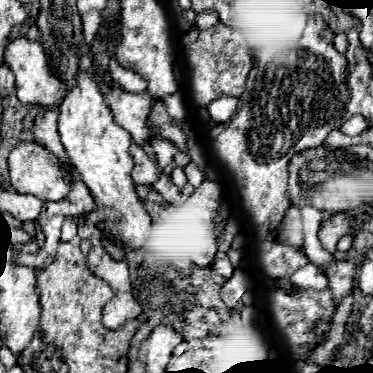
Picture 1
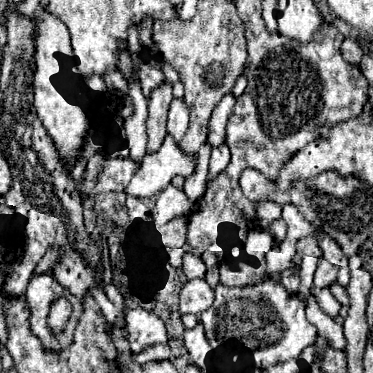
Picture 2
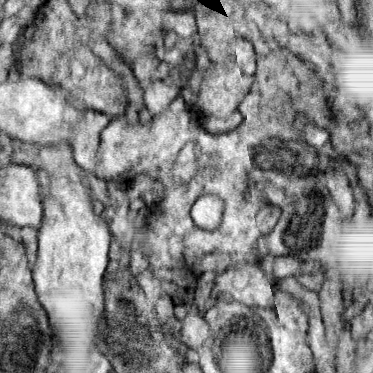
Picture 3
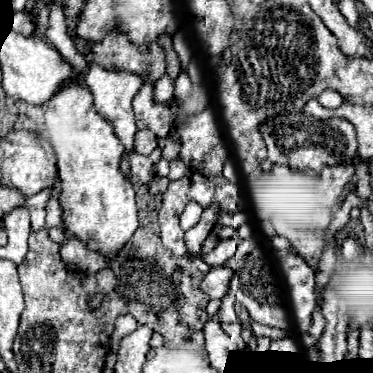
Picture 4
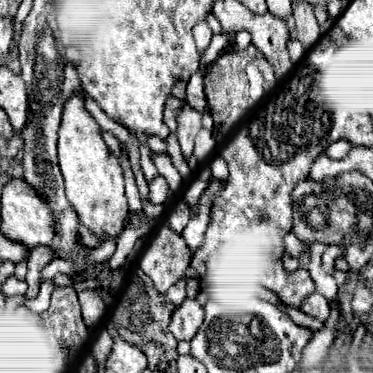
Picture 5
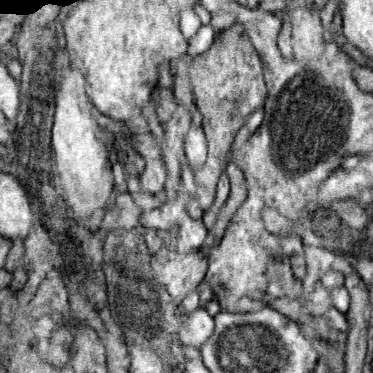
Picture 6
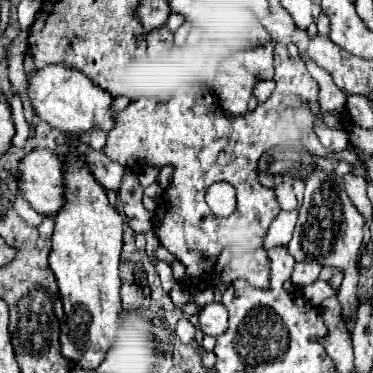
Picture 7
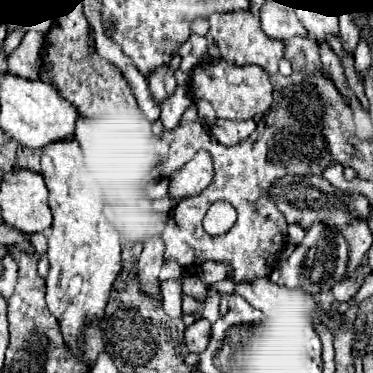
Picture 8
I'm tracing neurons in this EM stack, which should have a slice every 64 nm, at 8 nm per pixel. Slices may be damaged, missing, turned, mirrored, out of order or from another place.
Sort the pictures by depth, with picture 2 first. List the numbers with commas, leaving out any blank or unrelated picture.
2, 6, 5, 1, 4, 8, 3, 7

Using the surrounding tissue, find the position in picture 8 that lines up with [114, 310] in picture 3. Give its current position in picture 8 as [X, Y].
[123, 318]

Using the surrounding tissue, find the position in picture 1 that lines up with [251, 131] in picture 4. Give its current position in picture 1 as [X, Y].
[256, 182]

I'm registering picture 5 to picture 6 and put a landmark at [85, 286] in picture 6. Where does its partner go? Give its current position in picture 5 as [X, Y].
[96, 293]

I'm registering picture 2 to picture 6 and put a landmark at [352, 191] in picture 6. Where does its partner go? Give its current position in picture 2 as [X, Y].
[333, 161]

